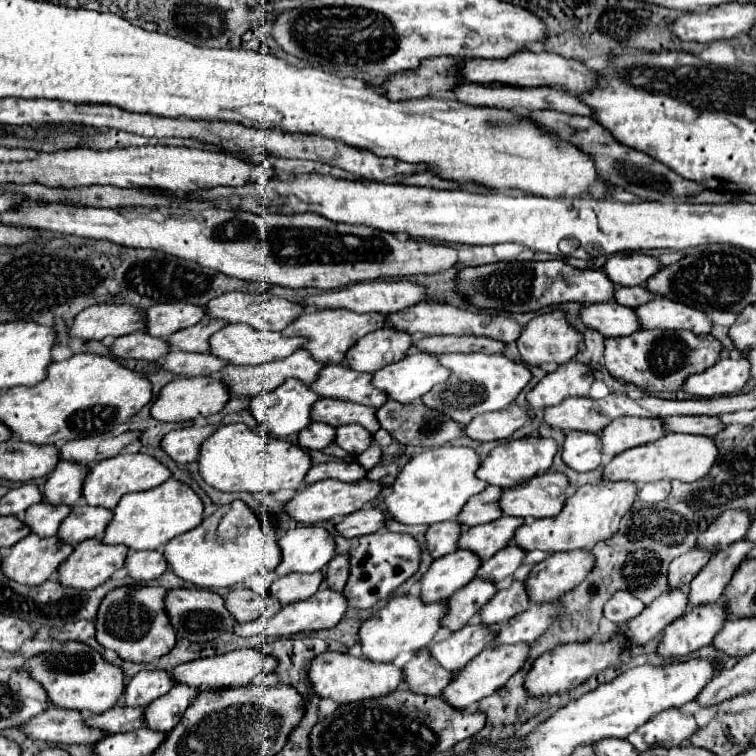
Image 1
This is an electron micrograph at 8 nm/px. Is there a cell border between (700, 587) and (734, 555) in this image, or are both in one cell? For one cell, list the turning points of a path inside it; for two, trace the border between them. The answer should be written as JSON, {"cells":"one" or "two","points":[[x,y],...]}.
{"cells":"one","points":[[709,586]]}

